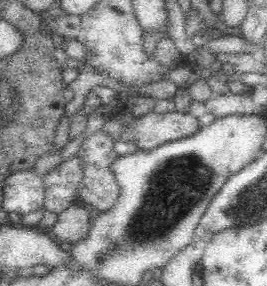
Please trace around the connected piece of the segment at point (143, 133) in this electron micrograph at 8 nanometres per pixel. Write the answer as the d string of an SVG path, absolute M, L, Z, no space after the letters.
M151 111L141 116L134 124L134 129L124 127L123 140L135 139L143 151L165 146L189 136L195 136L203 128L202 122L193 113L155 113Z

